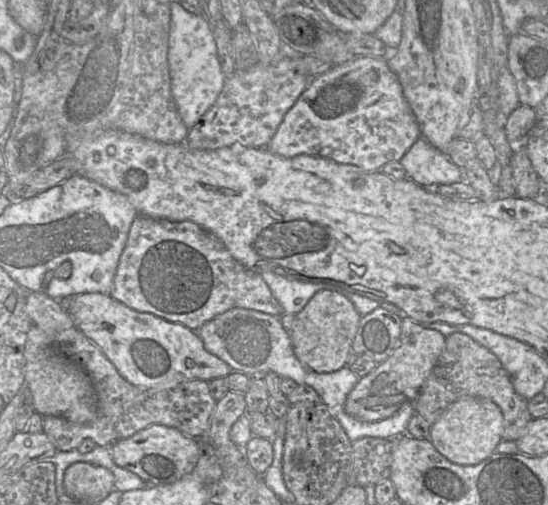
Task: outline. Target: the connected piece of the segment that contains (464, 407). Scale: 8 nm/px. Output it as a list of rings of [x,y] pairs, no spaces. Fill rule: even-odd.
[[[462,397],[450,404],[431,425],[428,439],[447,460],[457,465],[476,465],[496,451],[502,440],[503,416],[492,401]]]

